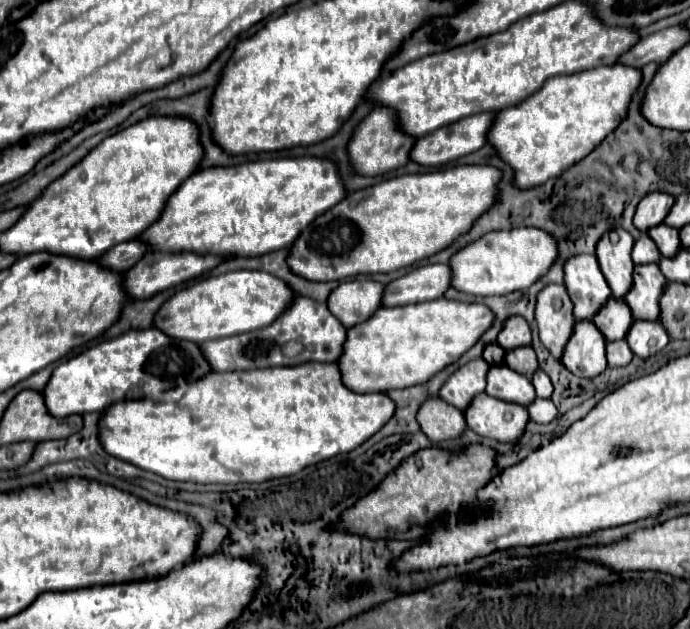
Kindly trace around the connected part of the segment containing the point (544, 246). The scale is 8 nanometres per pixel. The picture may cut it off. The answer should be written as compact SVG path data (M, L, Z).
M539 228L489 232L477 242L471 242L463 250L459 250L451 258L449 262L453 270L451 286L475 296L493 296L515 290L527 290L535 280L547 274L547 268L555 264L555 256L559 256L559 248L555 248L555 240L551 240L547 232L539 232Z

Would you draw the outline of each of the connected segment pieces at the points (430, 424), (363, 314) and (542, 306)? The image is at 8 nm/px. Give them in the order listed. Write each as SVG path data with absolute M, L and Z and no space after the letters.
M429 398L417 412L417 420L421 430L427 434L431 442L455 440L467 430L467 422L463 412L455 406L443 402L441 398Z
M367 278L349 280L331 292L327 306L345 328L353 328L355 324L367 322L381 308L383 288L385 284Z
M549 284L543 292L539 292L535 318L543 346L551 352L551 356L555 356L555 360L561 360L563 348L575 328L573 304L565 286Z

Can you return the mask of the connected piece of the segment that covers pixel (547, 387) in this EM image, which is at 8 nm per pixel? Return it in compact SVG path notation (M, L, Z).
M537 370L533 374L533 386L537 390L537 398L551 398L553 392L553 384L549 380L549 376L543 370Z

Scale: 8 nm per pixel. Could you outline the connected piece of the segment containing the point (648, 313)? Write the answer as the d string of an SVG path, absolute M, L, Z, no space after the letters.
M657 264L635 266L635 282L625 296L635 320L659 320L659 296L663 296L665 286L667 278Z

